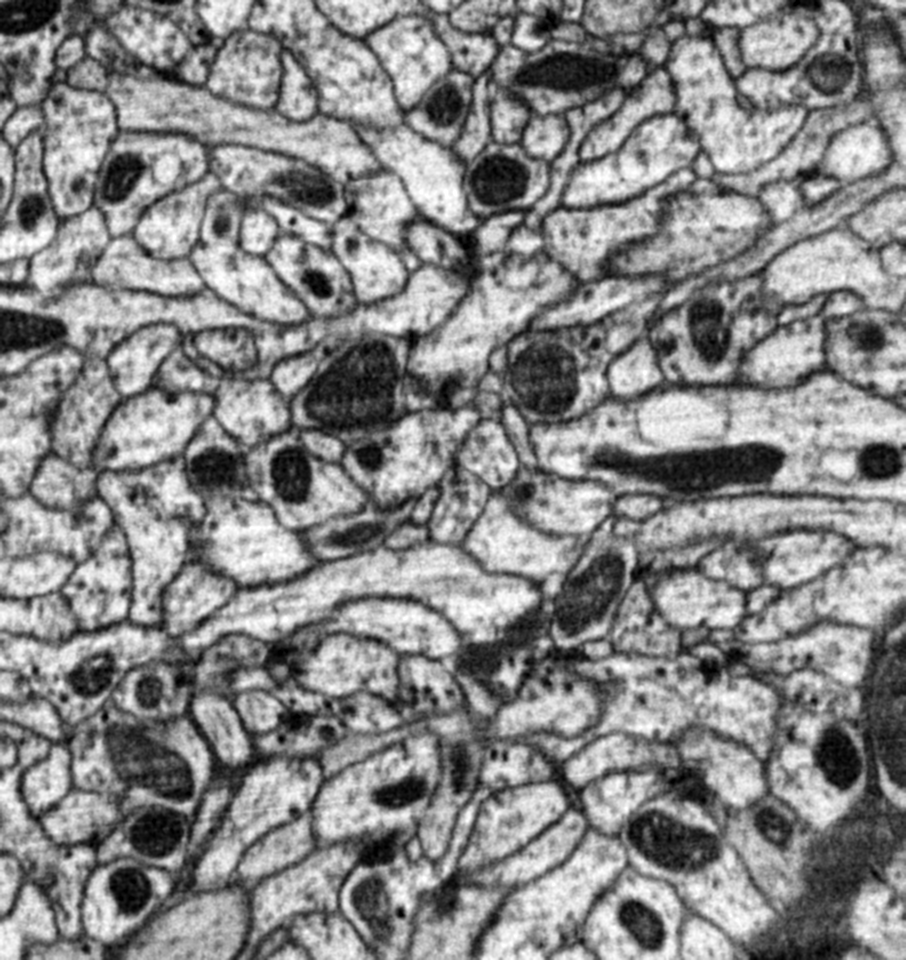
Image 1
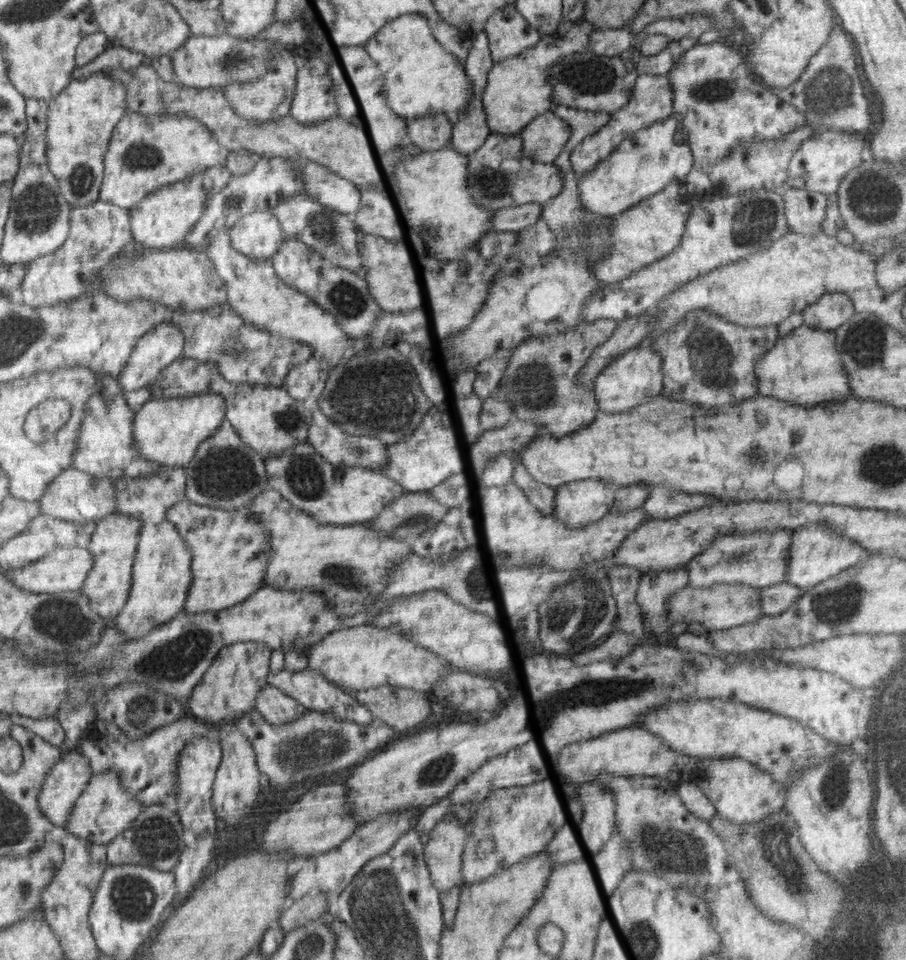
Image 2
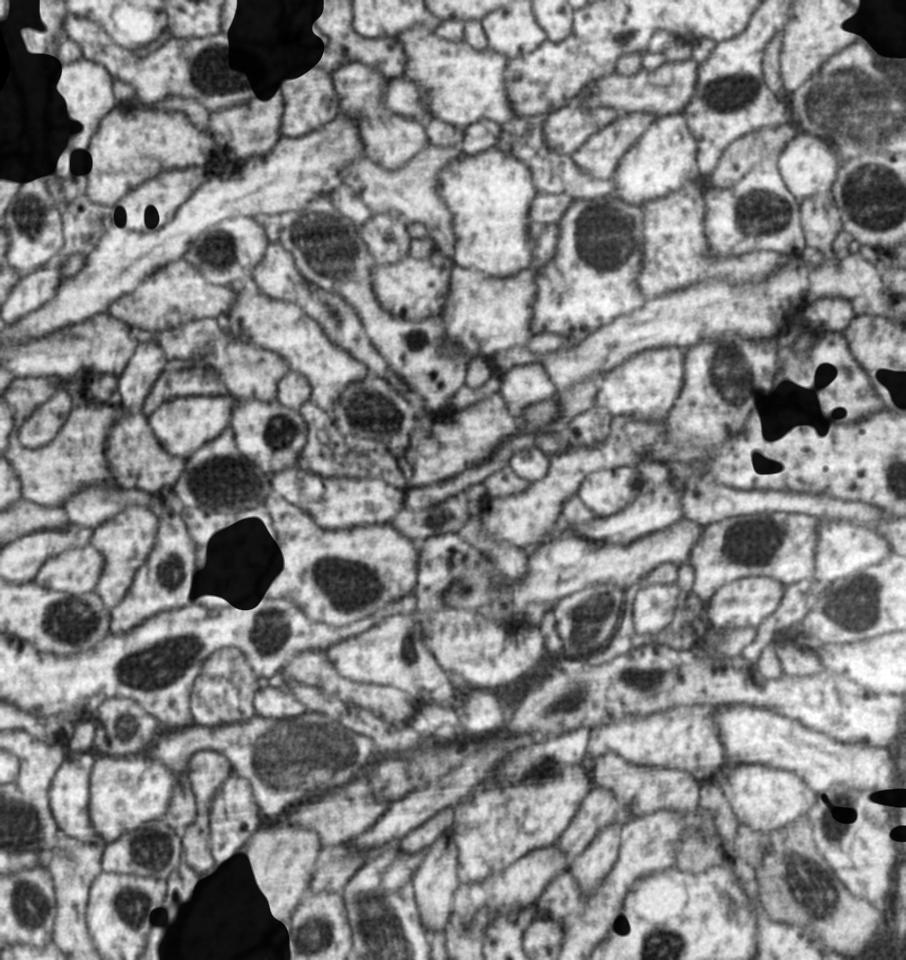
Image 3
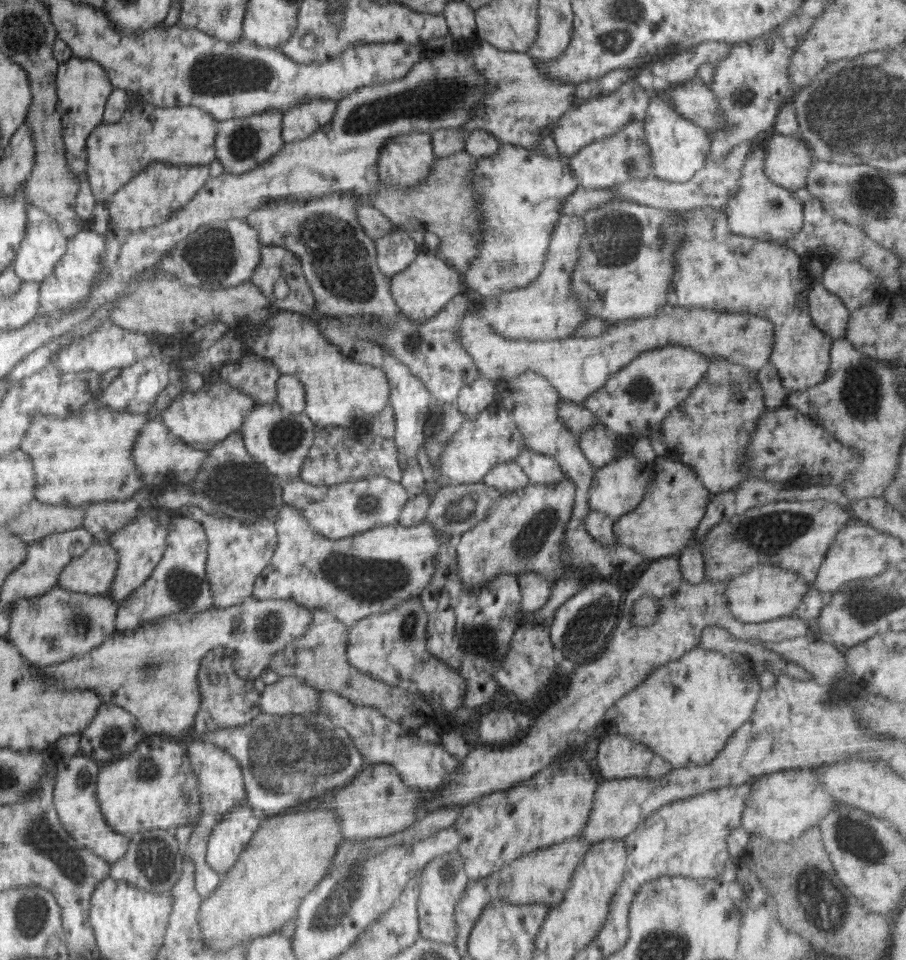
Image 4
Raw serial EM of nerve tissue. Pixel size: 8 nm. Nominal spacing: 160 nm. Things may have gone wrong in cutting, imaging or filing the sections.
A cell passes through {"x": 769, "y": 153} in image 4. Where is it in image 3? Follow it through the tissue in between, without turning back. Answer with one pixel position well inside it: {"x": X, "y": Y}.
{"x": 807, "y": 164}

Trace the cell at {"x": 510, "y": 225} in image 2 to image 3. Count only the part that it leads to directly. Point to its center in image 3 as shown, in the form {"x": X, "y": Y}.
{"x": 547, "y": 208}

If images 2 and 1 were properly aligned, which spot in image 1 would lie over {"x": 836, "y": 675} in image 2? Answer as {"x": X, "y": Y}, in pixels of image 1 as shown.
{"x": 841, "y": 673}

